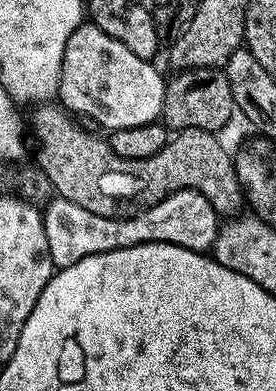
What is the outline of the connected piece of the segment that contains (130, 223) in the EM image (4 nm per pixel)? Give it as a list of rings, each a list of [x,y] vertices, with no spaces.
[[[193,188],[177,190],[151,207],[144,207],[130,216],[119,218],[107,218],[101,214],[90,213],[87,209],[75,205],[73,201],[56,196],[44,206],[42,219],[44,232],[47,233],[48,252],[51,253],[53,266],[57,269],[69,268],[75,265],[75,261],[82,260],[83,257],[98,255],[100,252],[113,252],[115,249],[131,248],[137,244],[149,242],[175,244],[181,248],[204,254],[212,250],[220,227],[217,211],[201,193]]]

